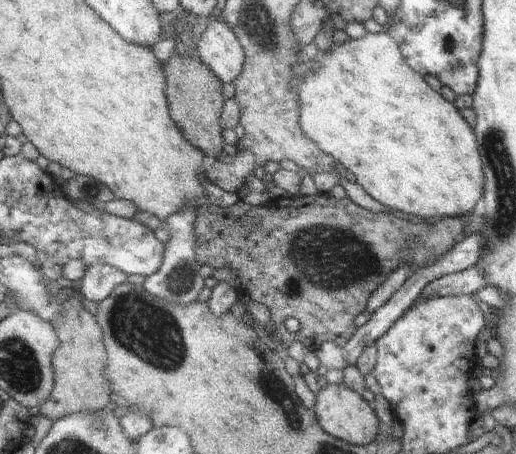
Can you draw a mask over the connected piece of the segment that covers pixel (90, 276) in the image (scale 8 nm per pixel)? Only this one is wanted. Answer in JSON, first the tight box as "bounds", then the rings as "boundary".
{"bounds":[79,263,128,299],"boundary":[[[94,263],[85,270],[85,276],[79,281],[79,292],[85,299],[107,299],[113,290],[126,283],[128,276],[108,265]]]}

